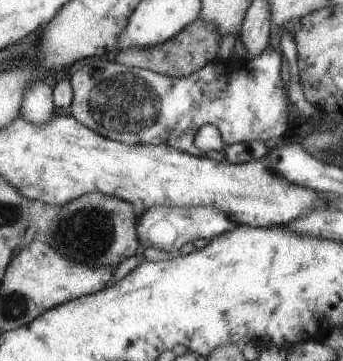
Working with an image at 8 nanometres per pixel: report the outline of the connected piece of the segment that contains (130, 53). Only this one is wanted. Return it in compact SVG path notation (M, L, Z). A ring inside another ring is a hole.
M196 18L164 43L158 43L158 45L152 45L152 47L138 47L138 49L136 47L134 49L120 48L117 50L113 61L132 68L144 68L171 78L186 77L189 73L194 73L194 71L200 69L202 65L217 59L219 41L220 37L216 33L216 29L206 21Z

